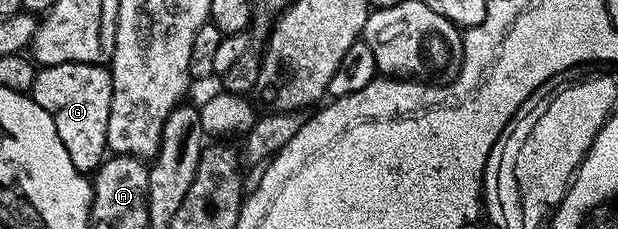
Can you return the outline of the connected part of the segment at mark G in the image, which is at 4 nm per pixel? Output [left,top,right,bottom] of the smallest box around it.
[30,63,112,172]

